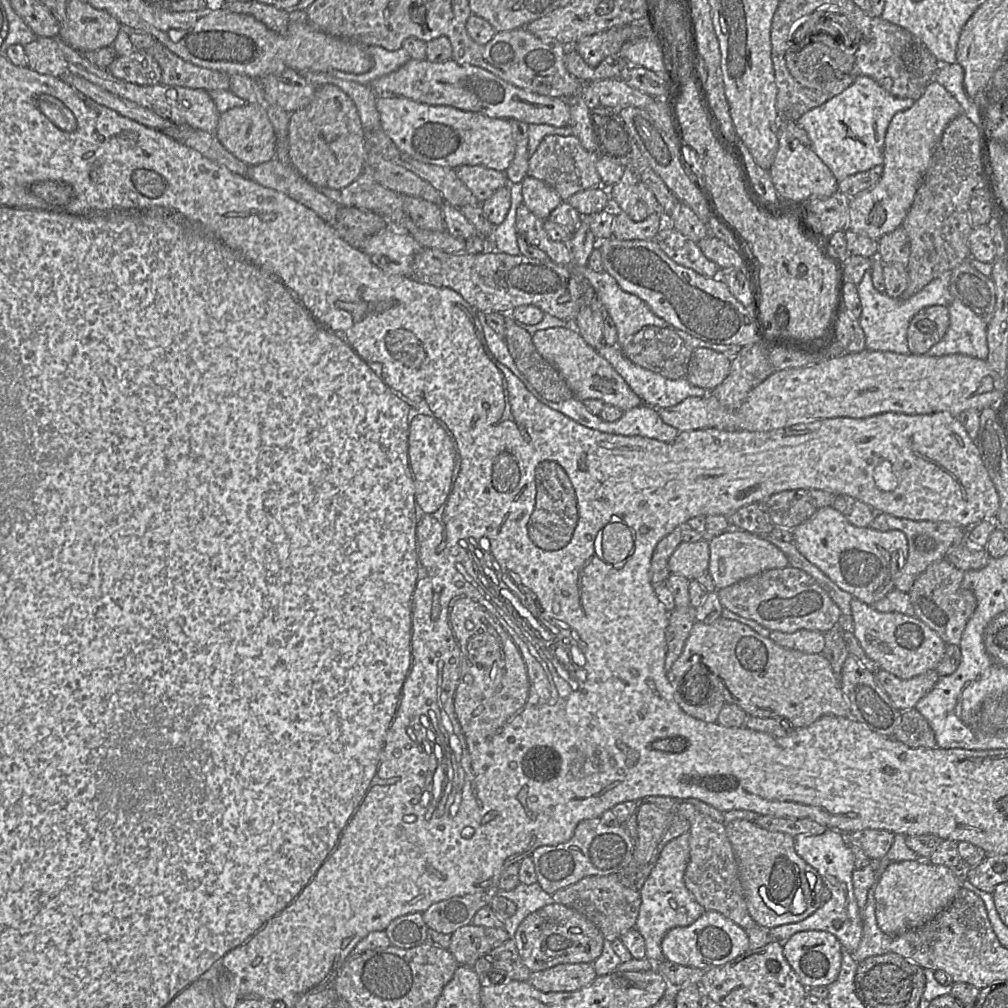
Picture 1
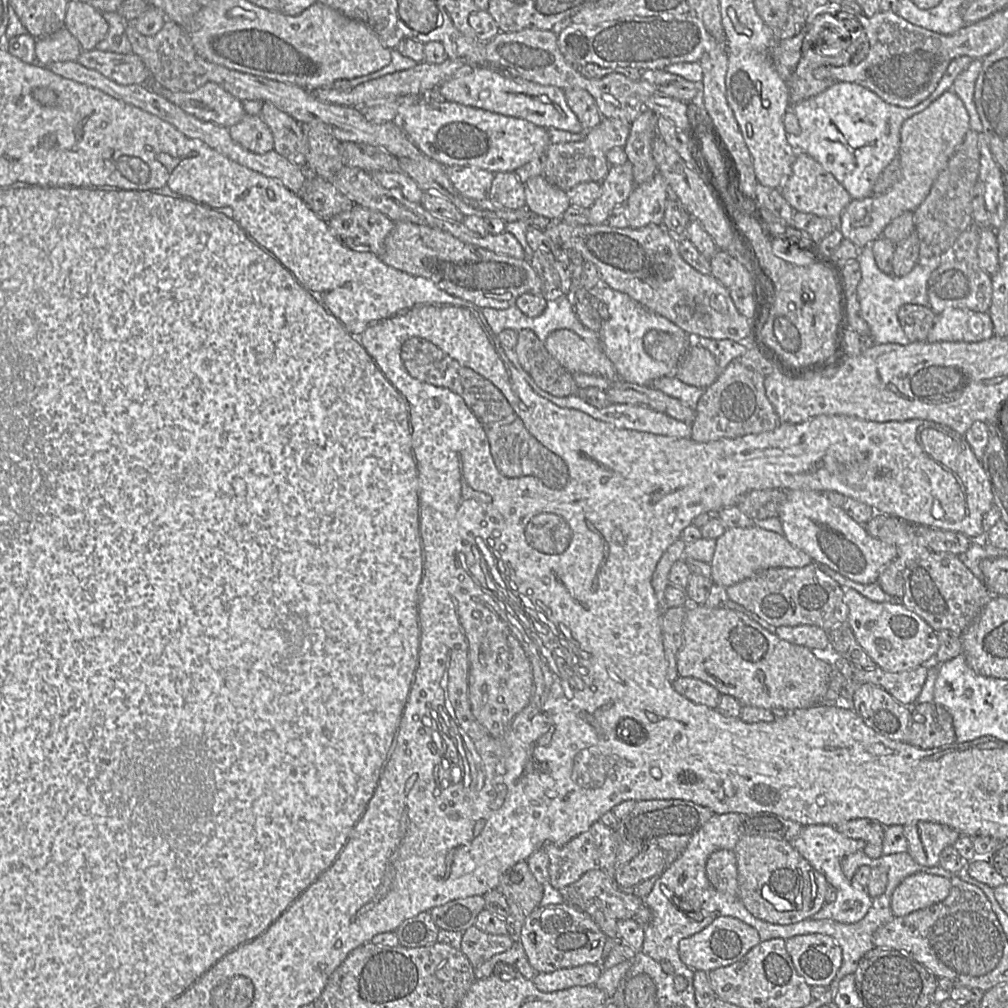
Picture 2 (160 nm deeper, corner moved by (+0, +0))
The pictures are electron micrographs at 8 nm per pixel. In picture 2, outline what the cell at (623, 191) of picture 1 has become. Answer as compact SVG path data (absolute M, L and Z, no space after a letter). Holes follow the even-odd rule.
M644 109L634 120L624 145L628 162L632 165L634 184L642 184L657 172L652 156L652 142L657 134L657 116L652 110Z

